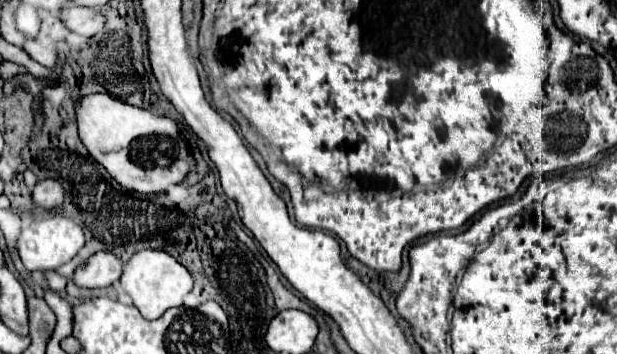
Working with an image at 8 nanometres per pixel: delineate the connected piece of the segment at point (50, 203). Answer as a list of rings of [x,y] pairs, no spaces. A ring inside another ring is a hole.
[[[55,179],[39,181],[35,185],[33,193],[31,193],[31,199],[33,199],[35,207],[41,207],[41,209],[55,209],[55,207],[59,207],[63,197],[65,197],[63,187]]]

